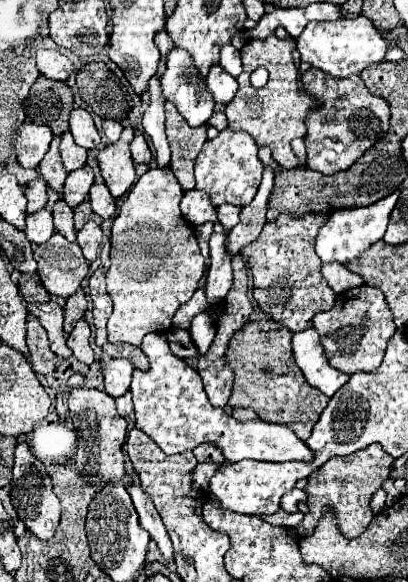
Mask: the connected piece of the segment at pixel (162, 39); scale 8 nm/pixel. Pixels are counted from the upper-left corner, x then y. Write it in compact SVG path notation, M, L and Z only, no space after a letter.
M162 30L162 32L156 34L156 46L158 46L158 50L160 50L160 54L162 54L164 58L166 58L166 54L170 54L170 50L174 48L174 44L170 42L166 30Z

